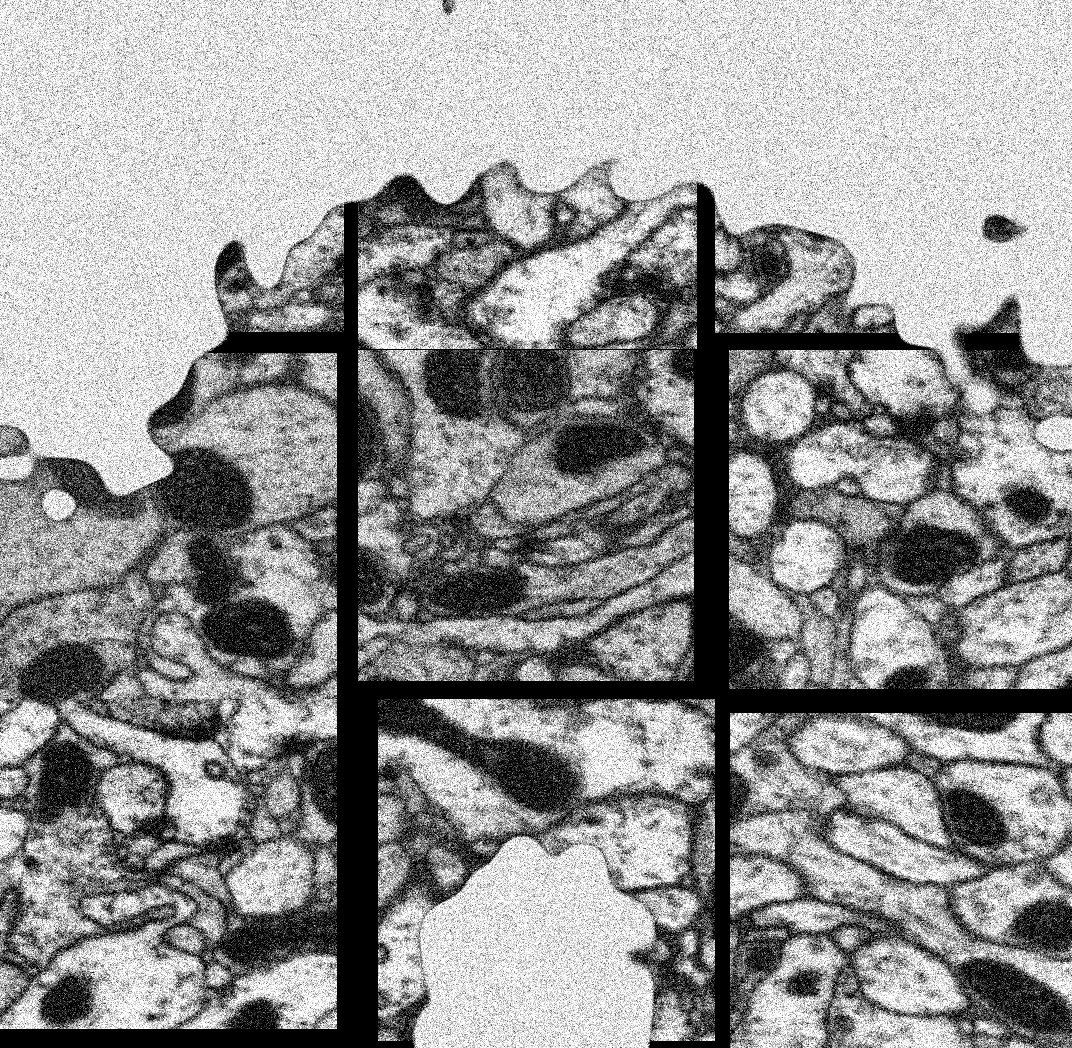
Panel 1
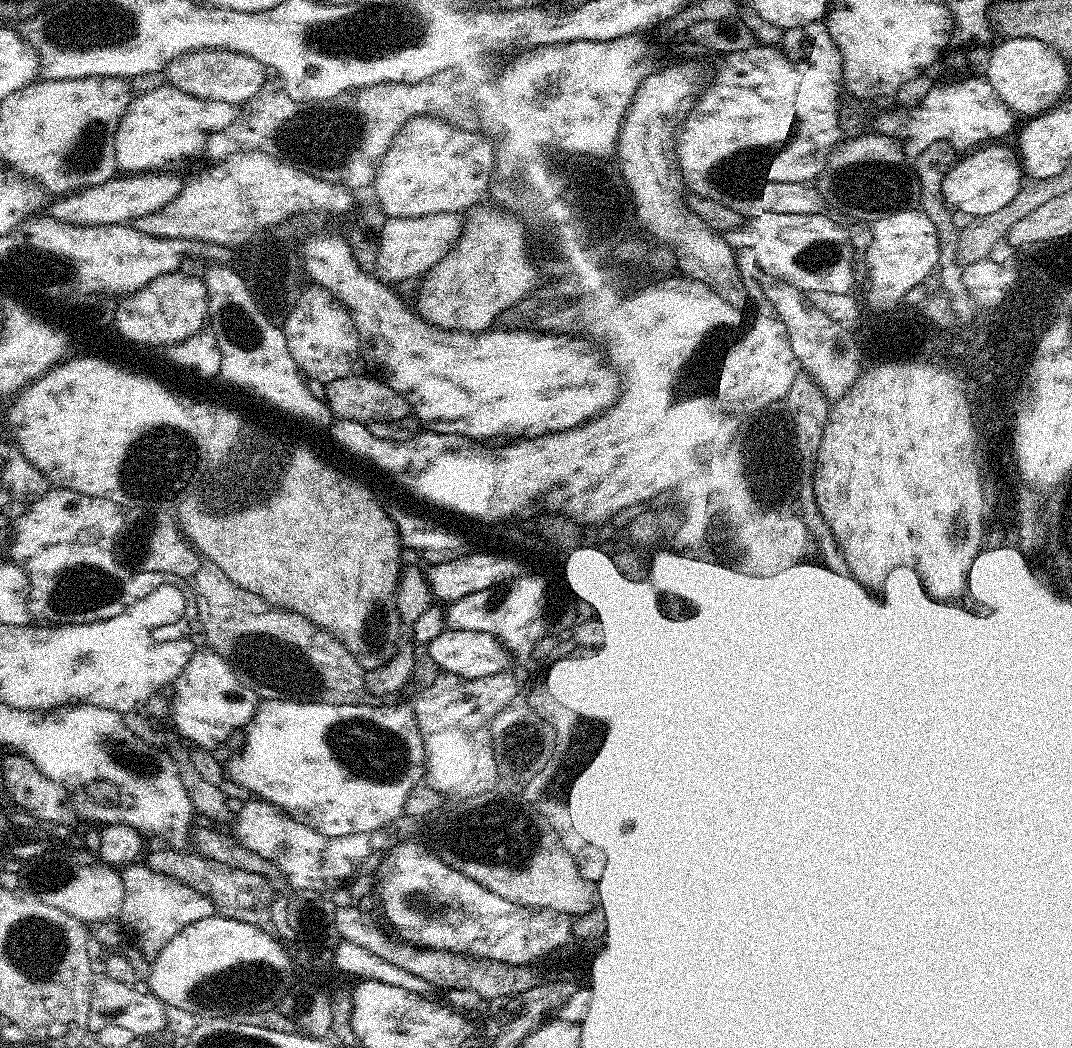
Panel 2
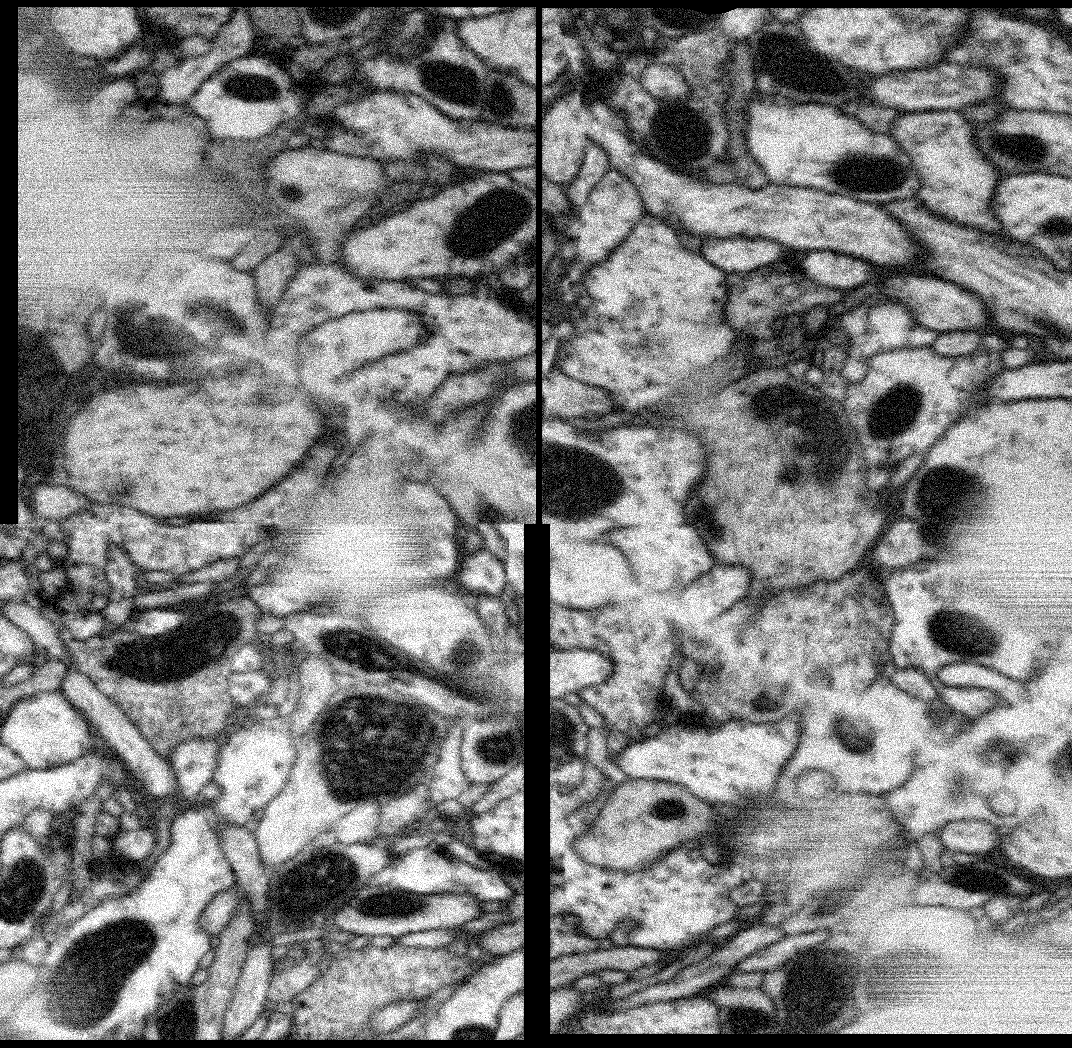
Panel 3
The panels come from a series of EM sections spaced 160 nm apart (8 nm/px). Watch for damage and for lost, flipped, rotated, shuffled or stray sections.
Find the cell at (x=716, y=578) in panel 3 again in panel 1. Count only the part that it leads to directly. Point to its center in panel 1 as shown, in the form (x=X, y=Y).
(x=673, y=910)

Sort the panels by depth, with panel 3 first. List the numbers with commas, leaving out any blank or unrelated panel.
3, 1, 2

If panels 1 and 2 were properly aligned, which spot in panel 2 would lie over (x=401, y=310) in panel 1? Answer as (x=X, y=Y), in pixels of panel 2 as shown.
(x=648, y=329)

